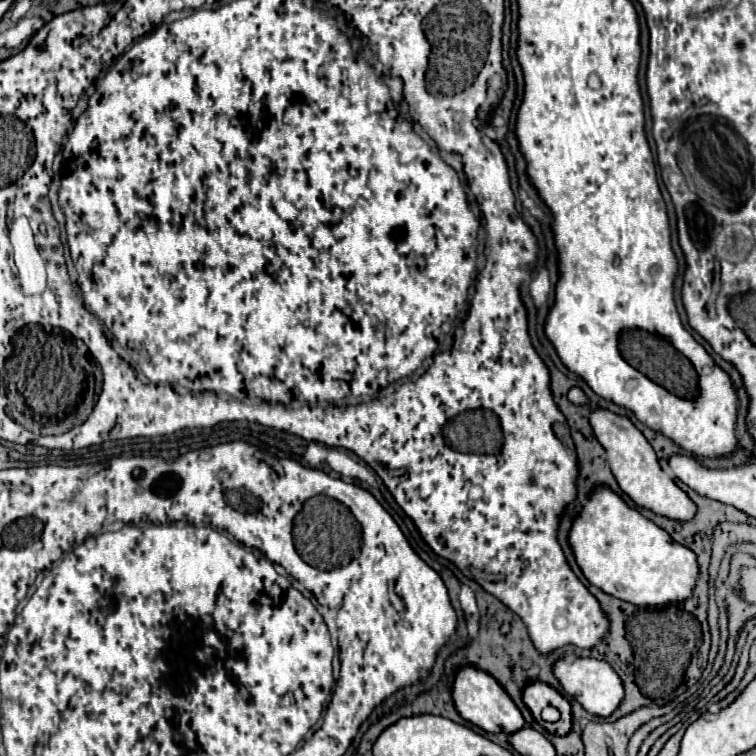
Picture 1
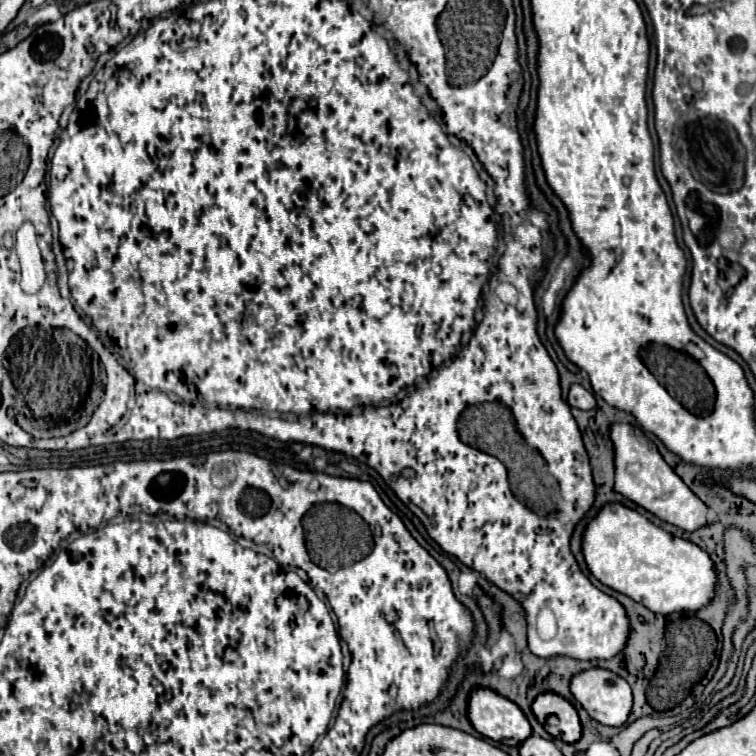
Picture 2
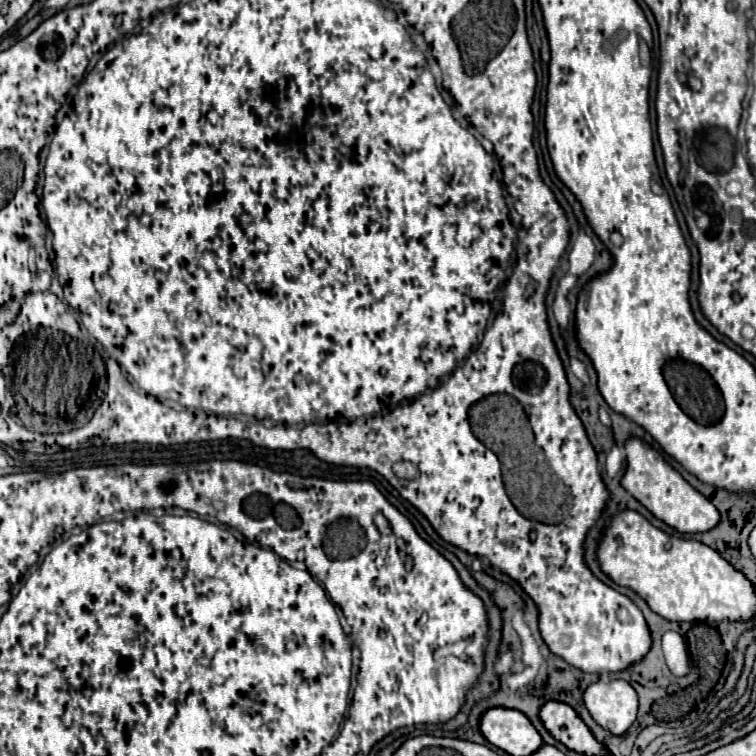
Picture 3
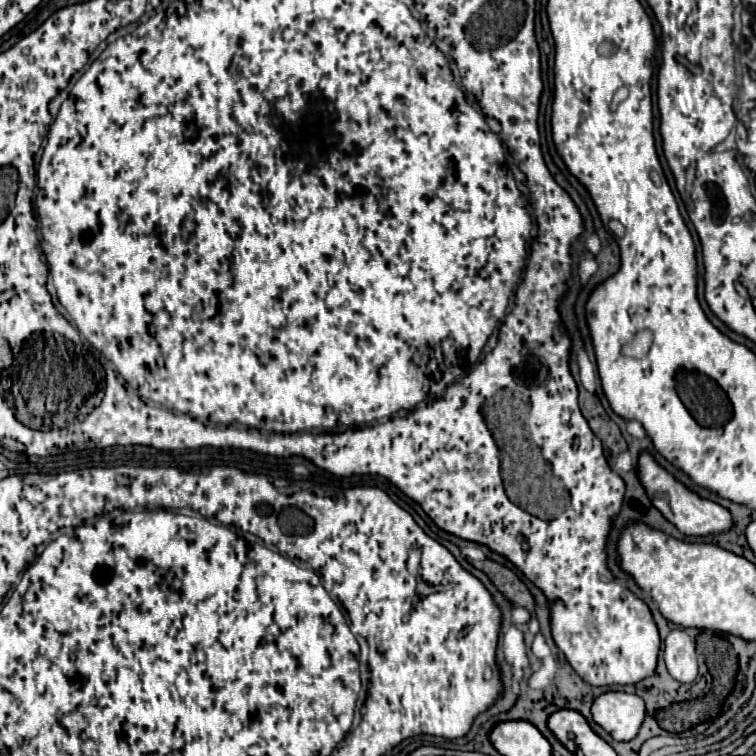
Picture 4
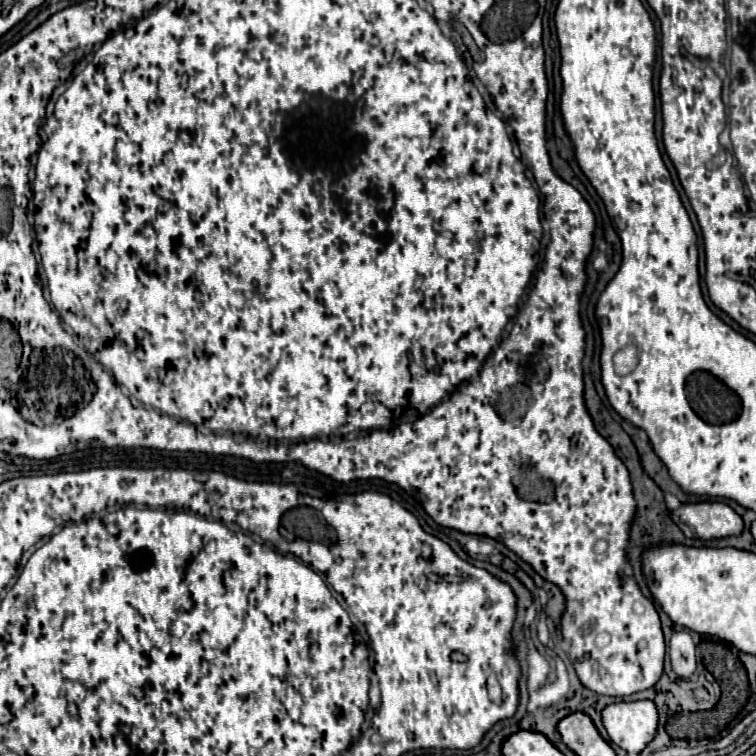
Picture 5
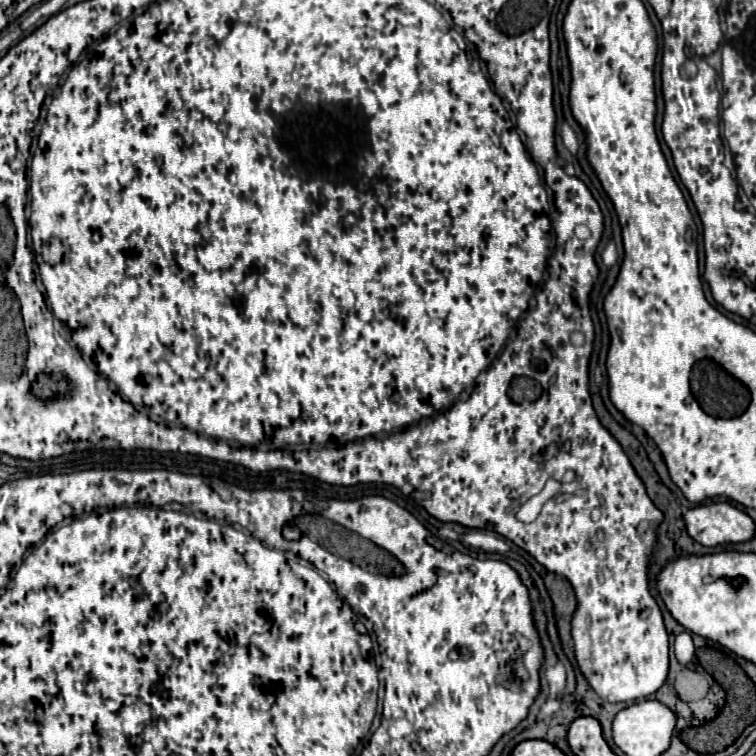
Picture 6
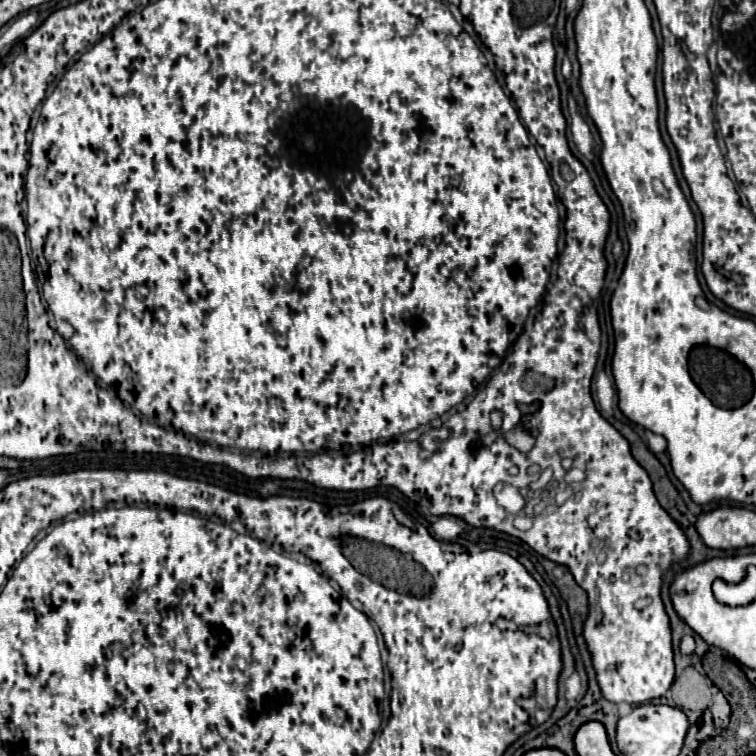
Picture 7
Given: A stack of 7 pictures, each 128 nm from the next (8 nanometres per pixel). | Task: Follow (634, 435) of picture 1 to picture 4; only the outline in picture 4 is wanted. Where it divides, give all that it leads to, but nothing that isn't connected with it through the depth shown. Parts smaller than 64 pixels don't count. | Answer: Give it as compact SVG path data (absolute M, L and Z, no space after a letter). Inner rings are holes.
M644 452L640 456L640 482L646 488L648 498L652 500L652 504L664 514L666 520L670 520L682 534L686 536L710 536L710 534L722 534L728 532L728 528L732 528L732 514L722 508L720 504L712 502L712 500L704 500L700 496L696 496L694 492L690 492L686 486L682 486L672 474L668 474L664 468L660 468L656 464L656 460Z

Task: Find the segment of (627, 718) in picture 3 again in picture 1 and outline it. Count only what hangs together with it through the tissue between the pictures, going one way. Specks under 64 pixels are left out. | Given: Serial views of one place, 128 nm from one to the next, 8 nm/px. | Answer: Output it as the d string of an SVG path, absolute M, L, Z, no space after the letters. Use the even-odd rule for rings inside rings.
M576 658L574 662L566 662L566 660L558 660L554 664L554 674L560 680L564 692L572 698L576 698L584 710L592 716L600 716L600 718L608 718L610 714L616 712L616 708L620 706L620 702L624 700L624 686L620 676L610 668L608 662L604 660L594 660L594 658Z

